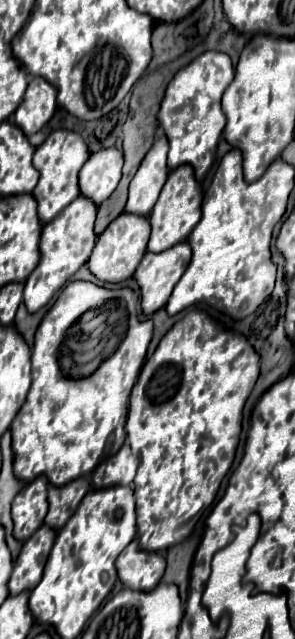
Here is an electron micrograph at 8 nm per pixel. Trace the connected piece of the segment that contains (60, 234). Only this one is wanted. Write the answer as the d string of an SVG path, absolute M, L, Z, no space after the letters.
M80 195L60 215L56 215L50 223L44 225L40 239L40 263L30 273L24 287L24 303L30 313L42 309L56 295L56 291L88 261L96 243L94 219L96 219L94 201Z

